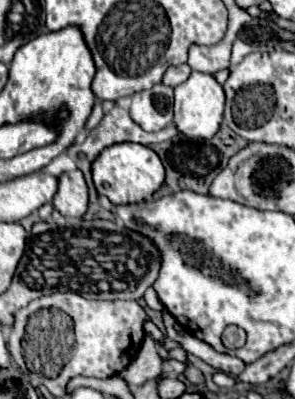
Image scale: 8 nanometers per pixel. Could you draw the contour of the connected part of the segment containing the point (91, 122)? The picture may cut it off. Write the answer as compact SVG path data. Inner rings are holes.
M96 103L93 107L92 112L86 122L86 128L88 130L95 128L102 120L102 117L104 116L104 109L102 104L103 103Z

